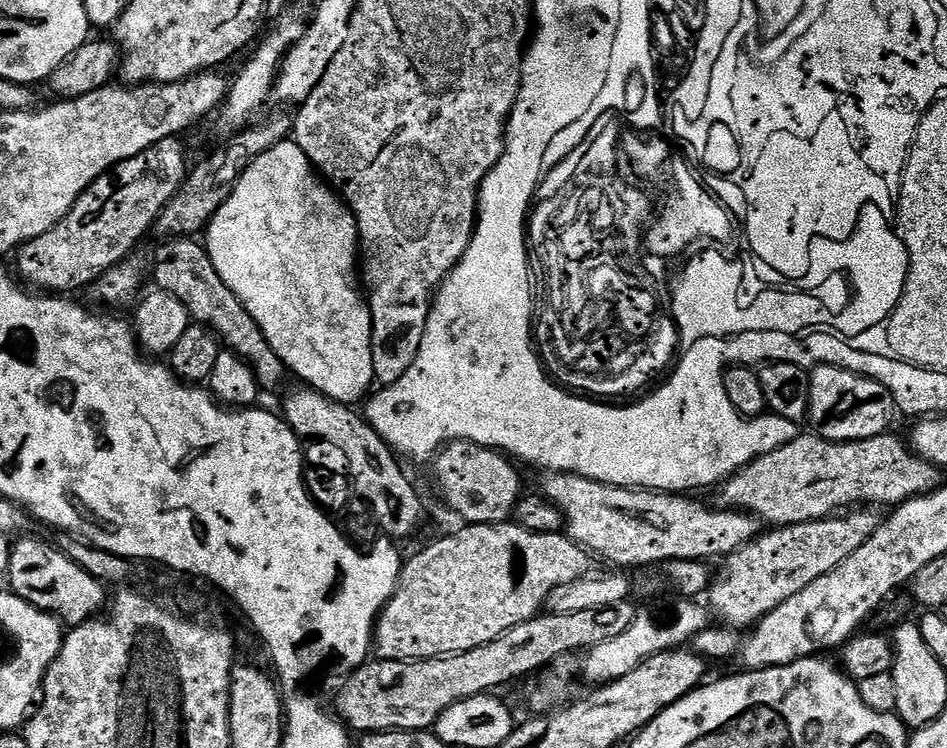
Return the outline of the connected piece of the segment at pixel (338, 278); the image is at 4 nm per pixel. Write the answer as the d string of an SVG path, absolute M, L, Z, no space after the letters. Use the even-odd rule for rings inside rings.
M295 139L283 140L278 146L274 146L274 150L266 150L266 154L262 154L262 158L256 158L254 162L250 162L250 166L240 175L236 187L232 189L224 205L217 210L214 218L208 224L207 236L206 247L214 262L214 270L218 270L222 282L226 282L226 286L230 286L230 290L234 290L234 294L242 302L242 306L246 306L246 310L250 310L250 318L254 318L254 322L258 322L266 342L270 342L274 354L278 354L278 358L282 358L289 373L300 379L297 381L321 392L323 396L330 397L331 400L337 400L340 404L352 406L357 403L355 400L363 401L369 395L376 375L372 369L372 316L368 312L368 305L358 284L358 289L356 289L355 282L348 277L354 275L355 272L357 275L358 272L356 217L352 215L351 208L321 179L311 162L308 161L306 153L296 144Z

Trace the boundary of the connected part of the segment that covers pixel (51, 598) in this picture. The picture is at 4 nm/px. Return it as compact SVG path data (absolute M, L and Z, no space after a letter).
M28 538L17 539L12 547L11 562L6 577L7 581L10 582L11 591L15 592L17 596L20 596L26 602L38 606L43 612L49 612L51 616L57 616L68 626L85 624L86 621L99 617L105 611L105 585L95 580L90 574L86 574L86 570L82 566L78 566L78 562L74 562L67 554L61 552L55 543L47 544L44 540L24 539Z

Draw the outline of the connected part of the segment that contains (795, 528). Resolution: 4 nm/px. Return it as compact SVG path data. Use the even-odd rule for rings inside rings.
M852 510L845 520L829 518L811 520L801 524L785 524L773 527L768 533L757 535L756 539L744 544L726 557L724 570L710 588L713 613L721 616L727 627L748 630L759 624L762 617L770 614L782 602L794 598L810 582L830 574L858 546L862 546L874 535L882 523L872 510ZM745 628L745 629L744 629Z

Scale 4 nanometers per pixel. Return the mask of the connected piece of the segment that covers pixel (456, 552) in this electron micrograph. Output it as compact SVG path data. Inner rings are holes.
M515 522L460 526L457 532L452 532L449 536L444 536L441 540L426 545L417 556L412 556L409 560L407 557L406 563L401 567L400 578L396 581L394 594L388 599L388 605L380 611L380 619L376 622L374 629L375 655L381 660L429 660L435 656L453 656L456 652L469 652L478 646L486 646L502 634L509 632L514 626L541 615L542 609L547 605L548 596L552 592L589 575L588 560L590 561L589 553L585 552L579 544L574 543L567 534L558 532L538 534L518 527Z

